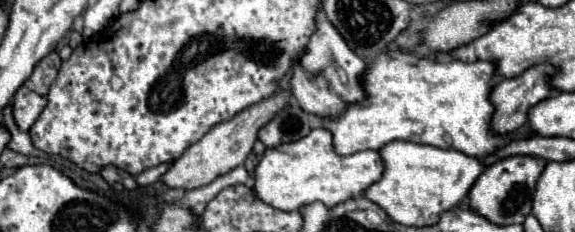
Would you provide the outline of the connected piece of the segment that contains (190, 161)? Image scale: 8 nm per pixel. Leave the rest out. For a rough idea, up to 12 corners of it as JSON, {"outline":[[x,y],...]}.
{"outline":[[282,91],[216,125],[160,177],[198,189],[244,163]]}

